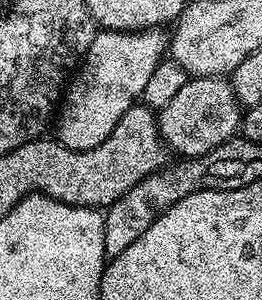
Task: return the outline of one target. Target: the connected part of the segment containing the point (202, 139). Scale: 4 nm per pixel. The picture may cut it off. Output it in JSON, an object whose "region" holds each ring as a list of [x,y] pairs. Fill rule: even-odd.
{"region":[[[198,76],[190,78],[179,94],[167,102],[156,113],[157,125],[161,131],[161,139],[170,149],[173,148],[181,158],[202,156],[215,146],[234,139],[241,127],[243,105],[233,91],[233,85],[228,79],[219,76]]]}

